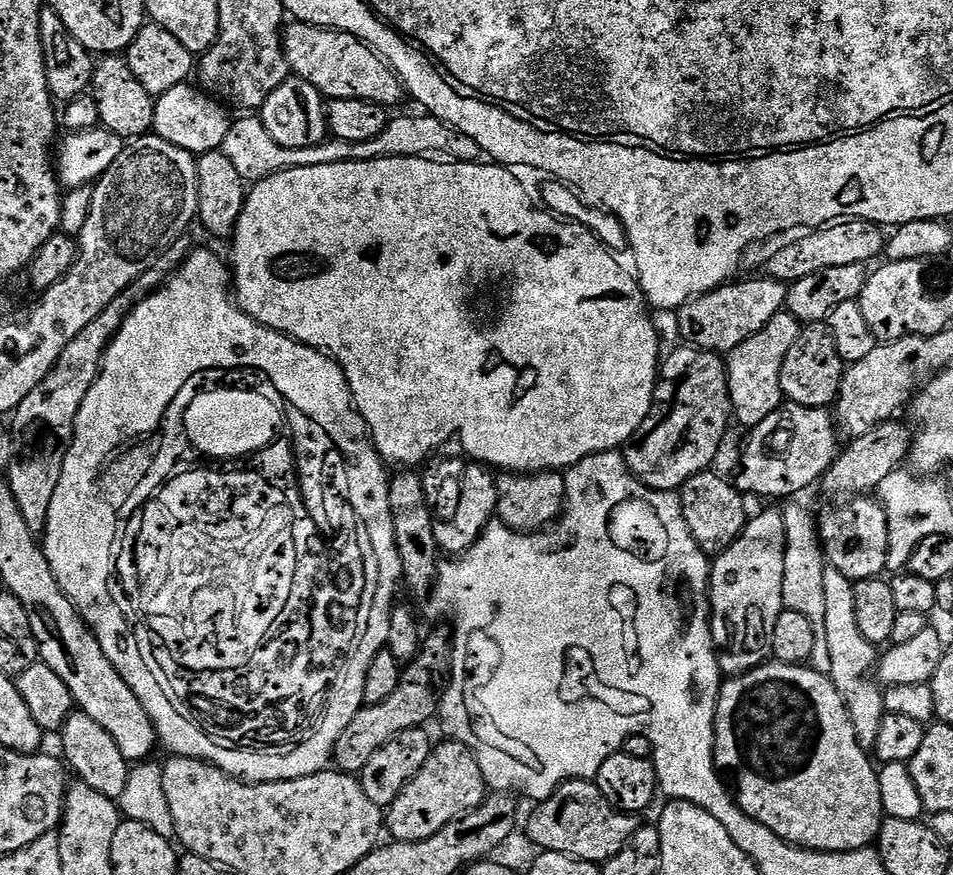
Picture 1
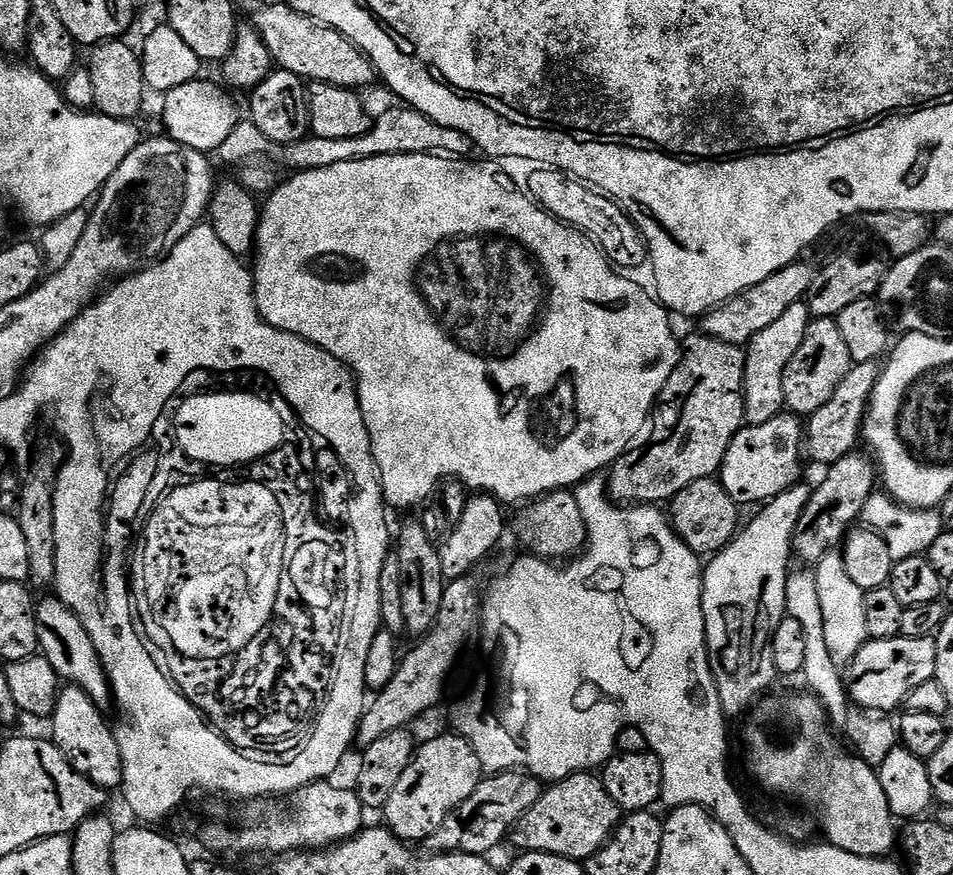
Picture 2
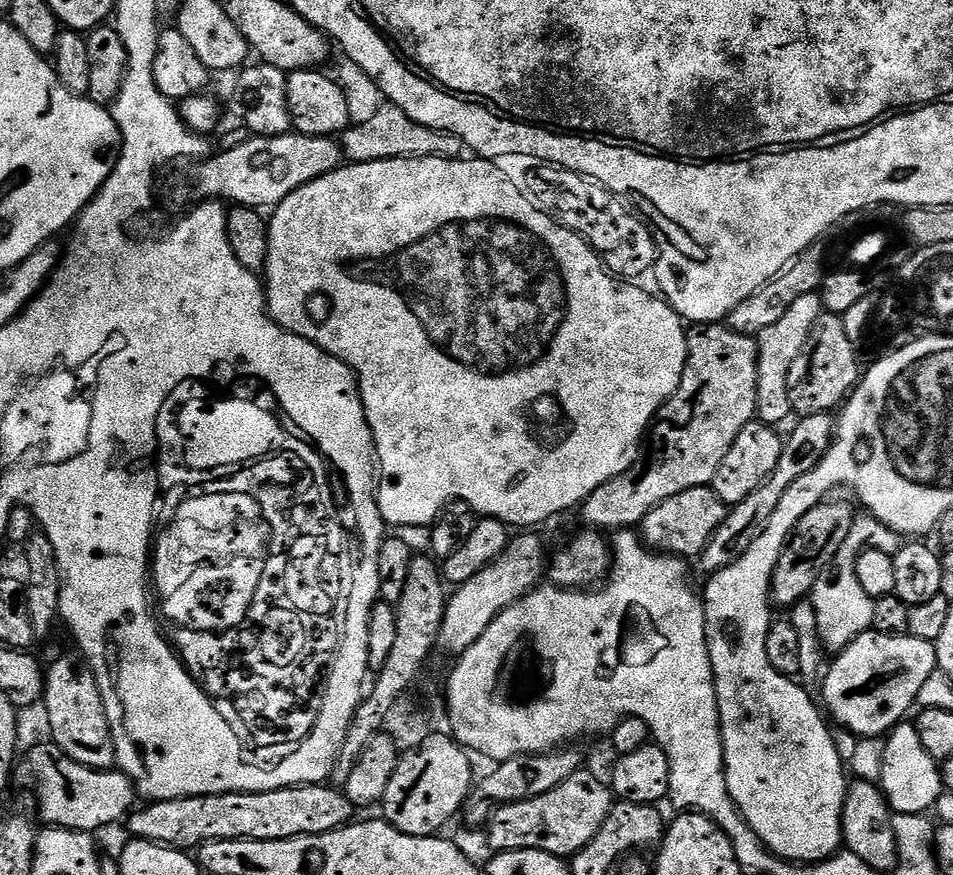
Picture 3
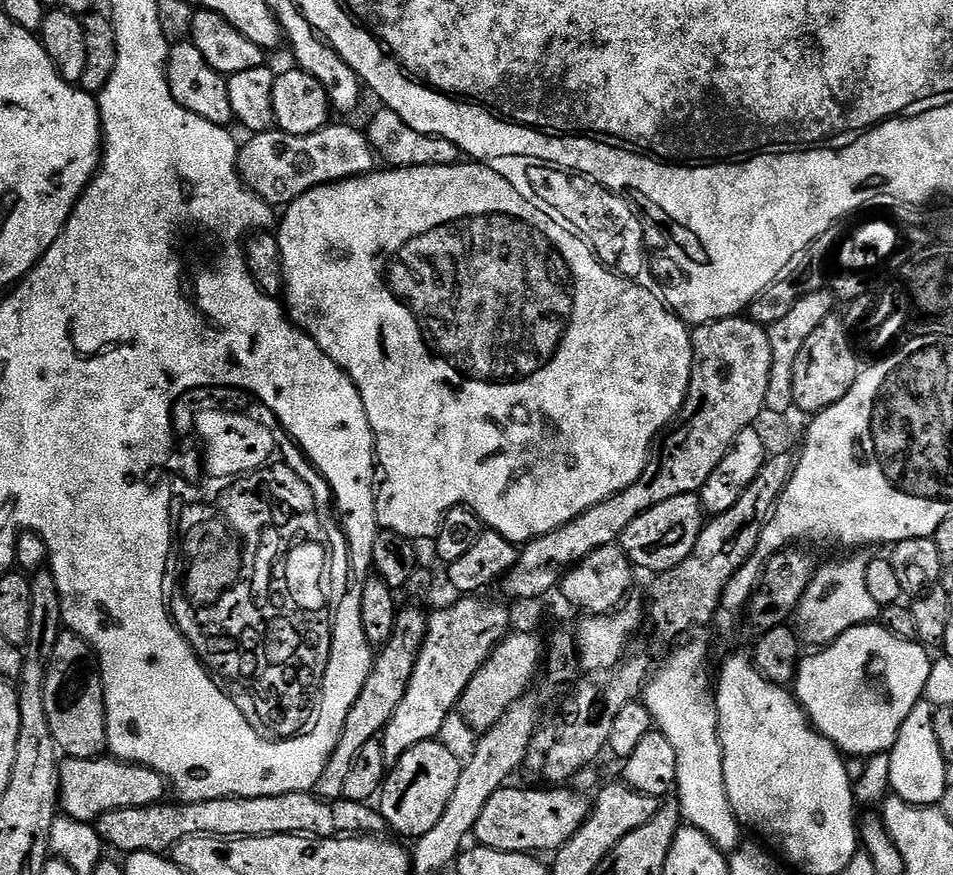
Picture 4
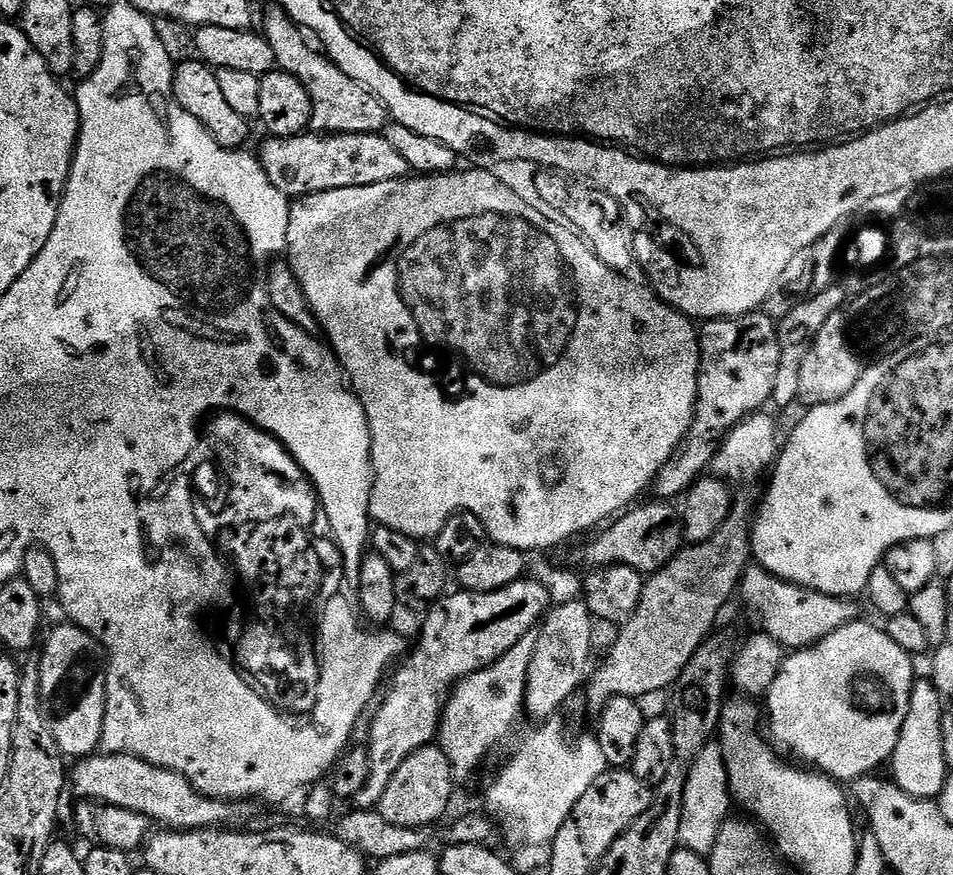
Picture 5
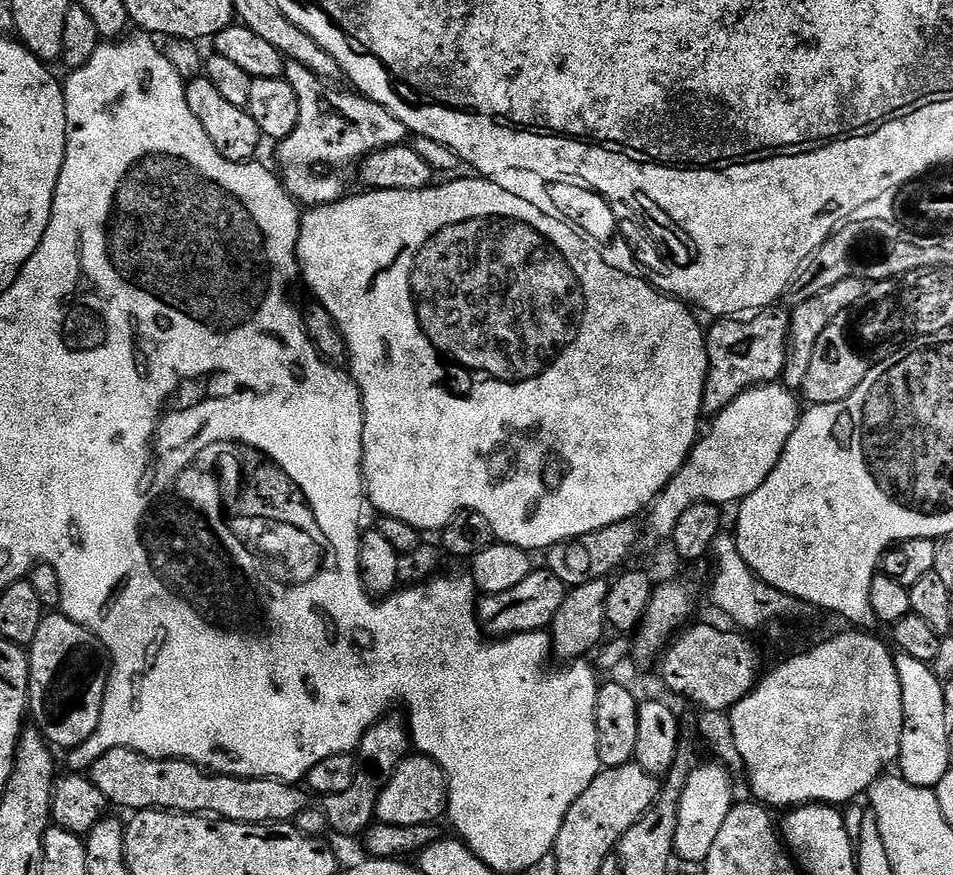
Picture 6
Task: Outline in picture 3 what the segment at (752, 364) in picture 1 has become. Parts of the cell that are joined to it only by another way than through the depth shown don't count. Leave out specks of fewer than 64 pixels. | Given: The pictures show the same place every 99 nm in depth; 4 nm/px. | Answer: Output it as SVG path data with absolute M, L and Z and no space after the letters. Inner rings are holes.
M811 292L803 298L798 298L798 302L793 302L790 305L790 310L786 310L786 314L782 314L782 318L778 318L778 322L766 326L766 330L762 330L754 337L758 354L756 420L759 423L780 426L787 416L793 415L788 390L790 366L794 366L794 358L798 358L802 346L806 346L806 338L810 338L810 330L814 330L814 322L818 322L821 314L822 305L819 295L816 292Z

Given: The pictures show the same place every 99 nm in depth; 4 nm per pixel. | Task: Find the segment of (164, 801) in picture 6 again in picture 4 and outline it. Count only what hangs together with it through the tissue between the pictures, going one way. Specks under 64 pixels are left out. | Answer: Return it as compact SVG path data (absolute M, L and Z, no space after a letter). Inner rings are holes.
M68 758L59 765L59 771L60 800L58 804L63 815L69 816L71 820L95 822L102 814L106 814L110 810L141 808L161 803L165 799L166 781L164 777L140 764L129 764L127 760L115 758L74 760Z

